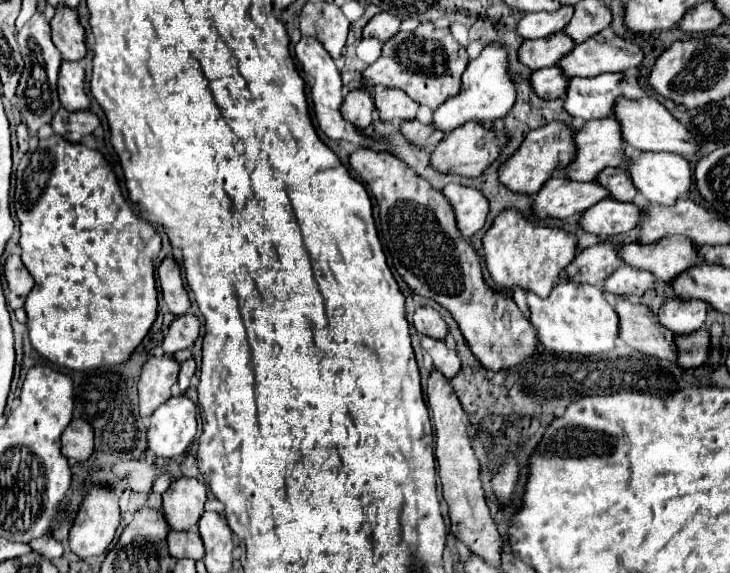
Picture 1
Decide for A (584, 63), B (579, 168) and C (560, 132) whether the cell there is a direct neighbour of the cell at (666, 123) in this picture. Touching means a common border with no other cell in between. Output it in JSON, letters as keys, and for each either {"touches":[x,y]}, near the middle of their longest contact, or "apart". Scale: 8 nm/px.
{"A":"apart","B":{"touches":[619,129]},"C":"apart"}

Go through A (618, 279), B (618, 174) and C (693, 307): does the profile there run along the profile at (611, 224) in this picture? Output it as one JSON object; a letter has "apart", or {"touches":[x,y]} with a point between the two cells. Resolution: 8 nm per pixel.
{"A":"apart","B":{"touches":[621,201]},"C":"apart"}

